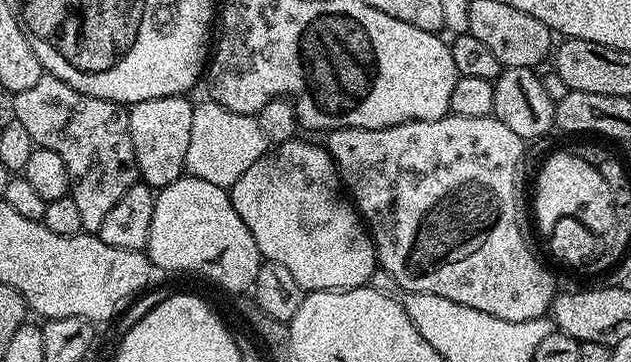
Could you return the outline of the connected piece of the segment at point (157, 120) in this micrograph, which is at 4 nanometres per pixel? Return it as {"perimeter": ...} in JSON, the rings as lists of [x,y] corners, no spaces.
{"perimeter":[[[187,96],[163,97],[162,99],[146,99],[137,101],[128,109],[128,126],[130,127],[130,139],[134,143],[134,155],[138,163],[140,181],[149,185],[153,191],[165,189],[170,183],[174,183],[185,172],[186,147],[190,143],[190,119],[194,119],[192,110],[193,102],[187,101]]]}

